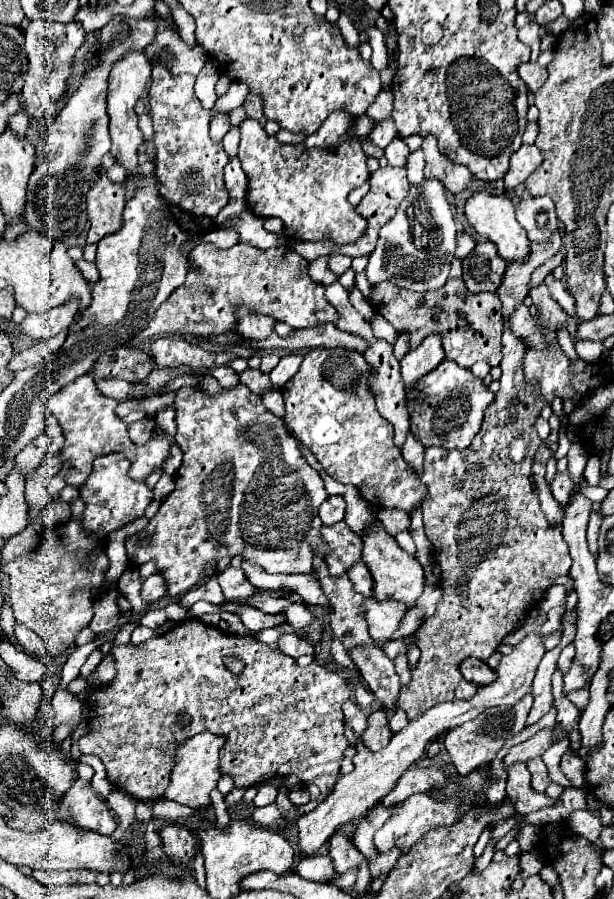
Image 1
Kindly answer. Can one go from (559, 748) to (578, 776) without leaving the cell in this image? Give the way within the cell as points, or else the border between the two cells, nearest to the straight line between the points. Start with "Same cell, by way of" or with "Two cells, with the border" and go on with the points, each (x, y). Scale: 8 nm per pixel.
Two cells, with the border (570, 746), (562, 757), (560, 767), (562, 773), (572, 781), (575, 787)

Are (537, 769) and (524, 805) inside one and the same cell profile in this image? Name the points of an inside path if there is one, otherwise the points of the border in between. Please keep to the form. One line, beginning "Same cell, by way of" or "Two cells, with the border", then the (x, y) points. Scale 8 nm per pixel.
Two cells, with the border (526, 764), (526, 767), (528, 768), (528, 771), (531, 775), (532, 789), (534, 789), (534, 791), (539, 791), (540, 793), (545, 792)

